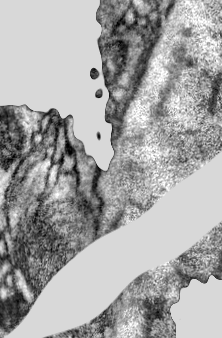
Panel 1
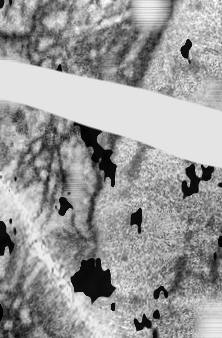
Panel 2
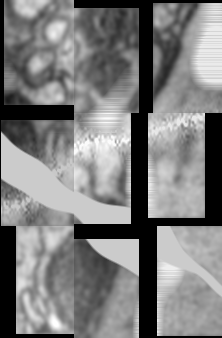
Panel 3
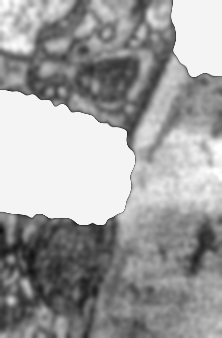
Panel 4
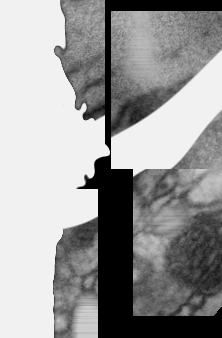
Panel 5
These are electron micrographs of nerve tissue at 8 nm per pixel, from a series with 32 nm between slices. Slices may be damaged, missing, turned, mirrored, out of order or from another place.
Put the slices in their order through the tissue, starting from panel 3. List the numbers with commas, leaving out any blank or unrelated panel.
3, 5, 1, 4, 2

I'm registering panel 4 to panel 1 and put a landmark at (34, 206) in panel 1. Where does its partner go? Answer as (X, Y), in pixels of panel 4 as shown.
(49, 225)

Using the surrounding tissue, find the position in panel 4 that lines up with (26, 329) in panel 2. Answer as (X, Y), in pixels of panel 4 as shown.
(26, 296)

